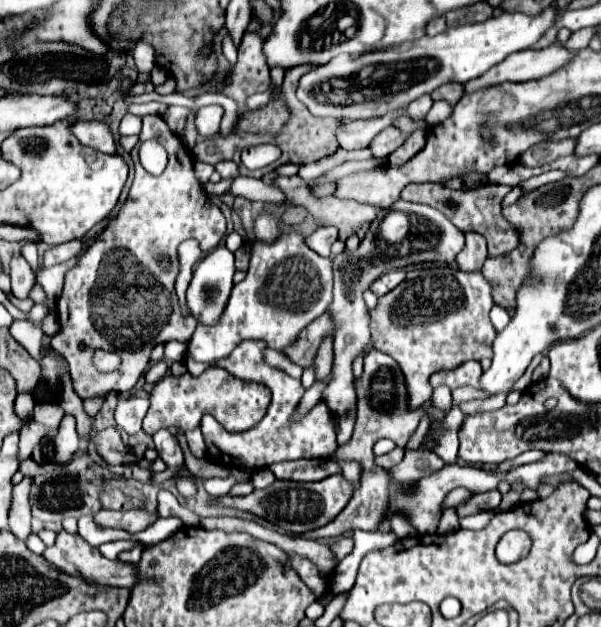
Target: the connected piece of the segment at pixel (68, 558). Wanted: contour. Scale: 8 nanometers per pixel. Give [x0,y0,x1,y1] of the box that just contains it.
[43,530,137,588]

